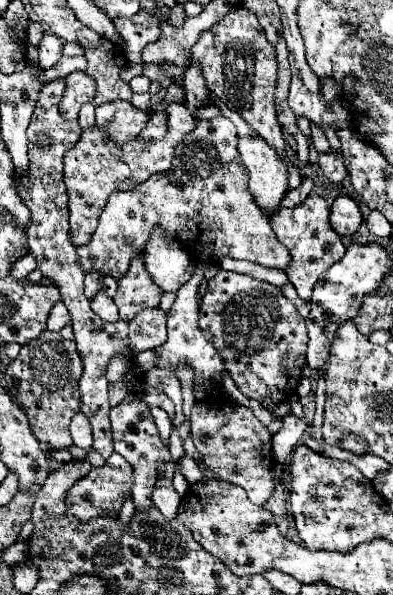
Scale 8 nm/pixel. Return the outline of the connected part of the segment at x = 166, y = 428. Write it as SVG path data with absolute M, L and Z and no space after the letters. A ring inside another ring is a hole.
M151 406L151 412L153 412L153 418L155 418L155 424L157 424L157 428L159 428L159 436L161 436L163 444L169 446L169 436L171 436L173 424L171 424L167 412L165 412L163 408L159 408L159 406Z

